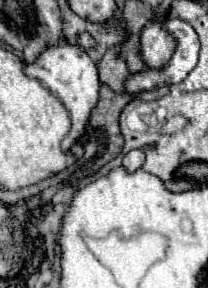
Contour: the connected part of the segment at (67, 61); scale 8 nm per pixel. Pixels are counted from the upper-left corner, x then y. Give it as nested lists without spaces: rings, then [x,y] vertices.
[[[62,43],[58,47],[48,47],[36,59],[36,63],[26,65],[24,73],[28,77],[38,79],[50,93],[54,93],[62,101],[64,109],[68,111],[70,121],[72,121],[72,129],[70,129],[70,133],[62,141],[62,151],[68,151],[78,141],[78,137],[86,131],[86,123],[90,119],[90,113],[92,113],[92,109],[98,103],[100,81],[98,81],[96,65],[90,61],[90,57],[82,49],[78,49],[74,45],[68,45],[68,43]]]

